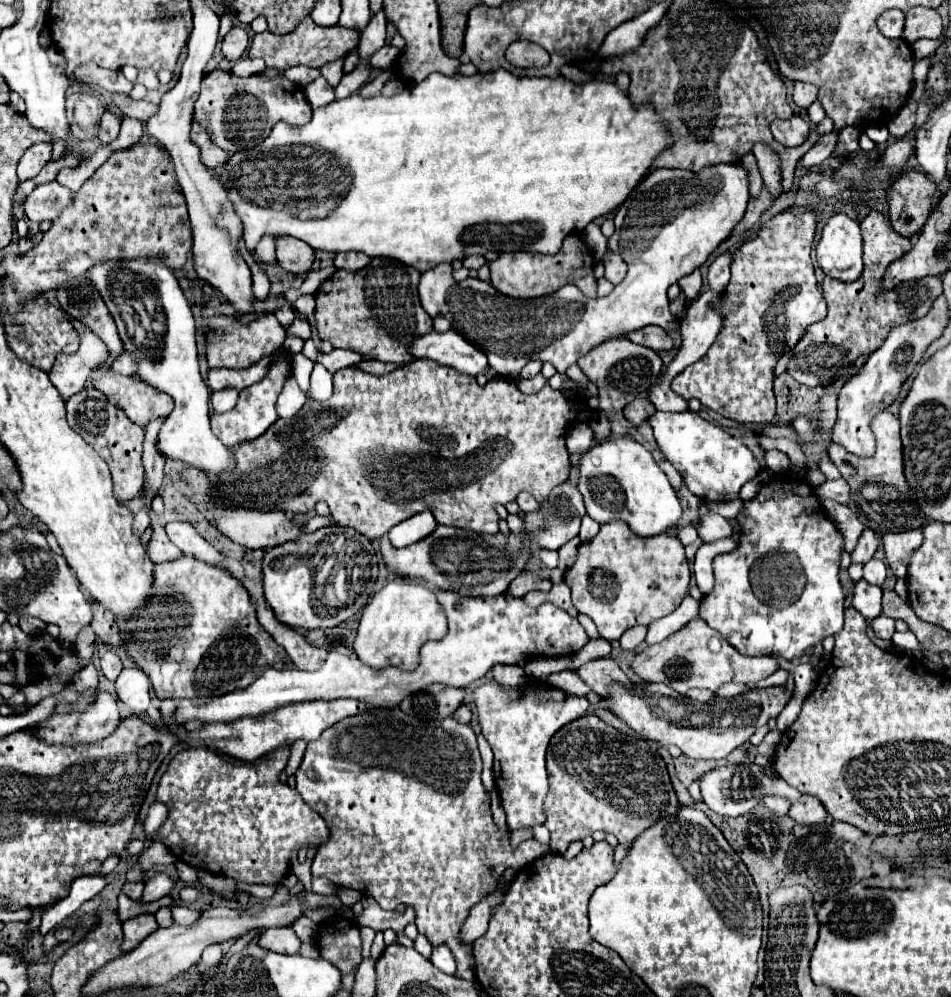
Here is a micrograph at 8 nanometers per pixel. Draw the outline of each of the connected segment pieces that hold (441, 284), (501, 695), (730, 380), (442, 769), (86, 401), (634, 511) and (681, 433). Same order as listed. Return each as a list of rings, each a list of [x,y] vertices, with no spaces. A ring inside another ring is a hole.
[[[719,163],[709,169],[701,169],[699,173],[681,169],[655,169],[633,189],[633,195],[629,195],[627,201],[617,209],[615,233],[609,239],[609,247],[621,249],[621,255],[629,265],[629,271],[627,277],[619,285],[615,285],[609,297],[589,299],[575,285],[565,285],[551,297],[539,299],[511,299],[507,295],[497,293],[491,285],[487,285],[485,293],[471,291],[463,289],[457,281],[453,281],[451,275],[453,267],[449,263],[441,263],[421,275],[419,299],[423,309],[431,317],[445,315],[457,333],[461,333],[473,347],[489,355],[489,365],[499,375],[517,381],[521,369],[527,365],[529,359],[549,361],[559,373],[565,373],[565,369],[571,363],[575,363],[595,345],[603,343],[605,339],[637,331],[645,327],[645,323],[657,323],[665,331],[677,329],[677,319],[669,311],[667,287],[677,283],[679,277],[693,273],[707,261],[707,257],[733,233],[735,225],[743,219],[747,203],[749,203],[749,171],[741,165]],[[553,299],[563,301],[563,321],[557,321],[557,325],[553,323],[555,317],[547,319],[549,309],[547,303],[551,303]]]
[[[495,681],[481,685],[473,691],[477,713],[479,713],[479,723],[481,723],[481,733],[489,741],[493,753],[495,753],[495,781],[499,787],[499,795],[507,813],[507,827],[511,831],[521,829],[521,827],[535,827],[545,823],[545,811],[543,811],[543,799],[547,795],[547,769],[545,769],[545,753],[551,737],[567,723],[583,717],[589,711],[589,701],[587,697],[575,697],[567,695],[565,691],[547,691],[545,687],[535,689],[535,685],[521,687],[519,691],[505,691],[499,687]]]
[[[789,207],[763,223],[757,237],[733,253],[731,278],[723,297],[723,327],[705,357],[689,365],[671,383],[677,395],[695,397],[711,411],[739,423],[773,421],[773,367],[783,353],[797,345],[811,323],[827,315],[811,261],[817,221],[813,207]]]
[[[399,707],[393,709],[369,709],[367,713],[359,713],[355,717],[345,717],[345,721],[337,721],[335,725],[331,725],[329,729],[325,729],[325,733],[321,733],[321,737],[313,743],[307,745],[303,763],[295,775],[297,779],[297,791],[301,793],[303,801],[311,807],[317,809],[317,813],[325,819],[327,827],[329,827],[329,839],[325,841],[325,845],[321,843],[321,847],[315,853],[313,859],[313,875],[319,877],[327,877],[329,881],[333,881],[337,887],[349,887],[349,889],[357,889],[361,893],[371,895],[383,909],[393,909],[393,903],[405,903],[409,907],[413,907],[415,911],[415,925],[419,929],[419,933],[423,933],[429,943],[433,947],[437,945],[449,945],[455,961],[457,961],[457,971],[455,977],[465,979],[465,981],[475,981],[475,957],[473,957],[473,945],[465,945],[461,941],[461,927],[471,911],[473,905],[477,905],[485,895],[489,895],[497,881],[501,879],[501,875],[507,869],[521,869],[525,865],[529,865],[531,861],[535,861],[537,857],[543,857],[551,851],[549,843],[539,843],[535,839],[523,841],[519,843],[515,849],[511,847],[511,831],[509,829],[499,829],[493,823],[491,817],[491,807],[489,807],[489,793],[481,783],[481,755],[477,749],[477,739],[475,733],[471,729],[471,725],[461,725],[457,723],[453,717],[445,717],[445,719],[437,719],[437,721],[419,721],[417,717],[405,715]]]
[[[83,389],[81,393],[73,395],[67,401],[67,421],[71,429],[79,433],[85,439],[85,443],[89,443],[107,463],[113,475],[115,499],[123,503],[137,497],[139,491],[143,489],[143,465],[141,465],[143,427],[129,421],[125,413],[121,413],[121,409],[117,409],[115,405],[109,405],[109,401],[105,401],[105,395],[99,393],[97,389]]]
[[[617,437],[591,447],[581,457],[579,471],[581,475],[577,489],[583,495],[585,511],[599,525],[621,519],[631,527],[633,533],[641,537],[659,535],[677,525],[681,517],[679,499],[667,475],[659,469],[651,453],[637,441],[629,437]]]
[[[655,411],[647,423],[655,433],[655,441],[663,451],[665,459],[681,473],[685,485],[693,495],[707,501],[731,501],[737,499],[739,489],[757,477],[761,471],[759,461],[753,453],[735,437],[725,433],[721,427],[705,421],[699,413],[663,413]]]

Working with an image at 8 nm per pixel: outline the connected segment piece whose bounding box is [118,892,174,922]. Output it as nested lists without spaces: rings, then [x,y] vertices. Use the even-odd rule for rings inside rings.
[[[124,892],[118,896],[118,915],[124,922],[141,914],[155,914],[161,907],[171,907],[173,905],[171,897],[166,896],[152,903],[140,903],[130,899]]]

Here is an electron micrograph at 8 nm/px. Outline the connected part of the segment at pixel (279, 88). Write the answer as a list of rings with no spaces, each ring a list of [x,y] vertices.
[[[219,69],[205,75],[201,95],[195,103],[195,121],[209,133],[211,141],[229,155],[259,145],[279,121],[289,125],[309,123],[311,113],[313,109],[305,101],[303,89],[285,77],[263,79],[261,75],[253,75],[243,79]]]

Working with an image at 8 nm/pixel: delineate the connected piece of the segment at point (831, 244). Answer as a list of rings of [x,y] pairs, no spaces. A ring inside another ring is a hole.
[[[839,213],[829,219],[817,245],[817,263],[825,275],[851,283],[863,273],[863,239],[859,225]]]

